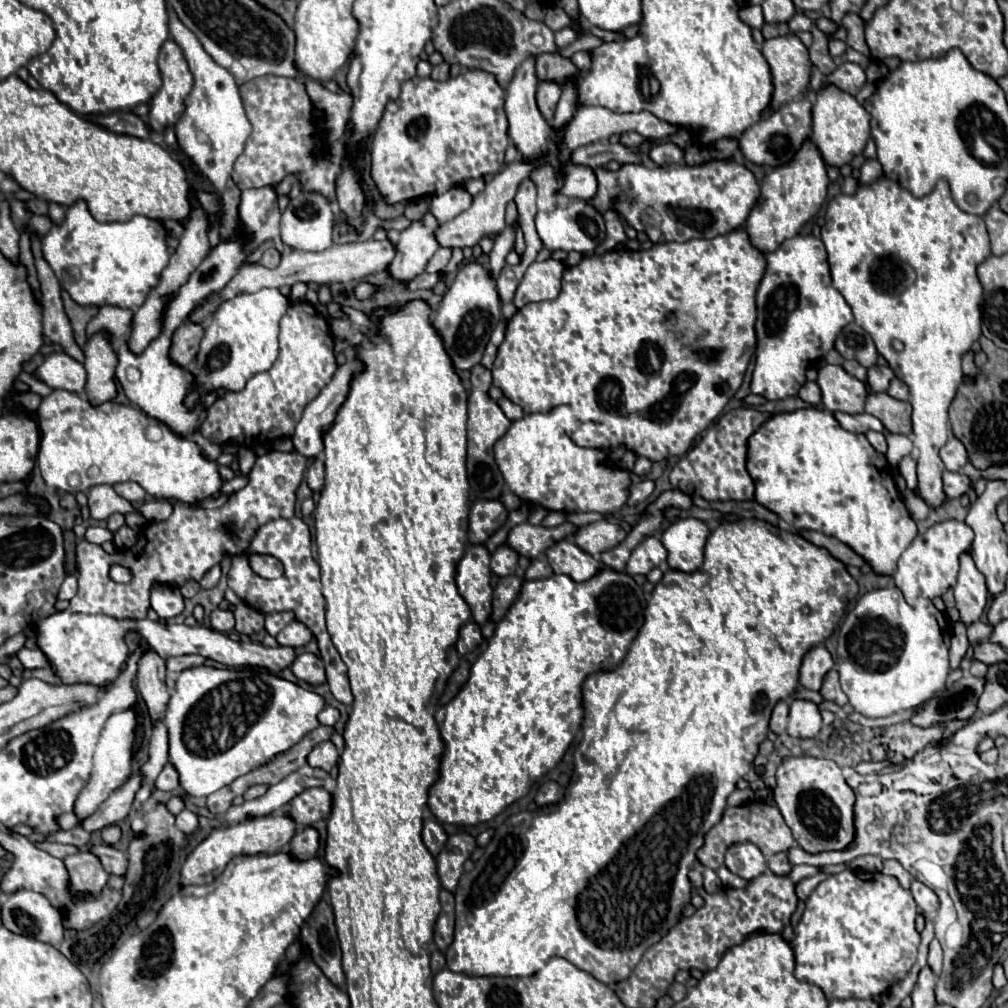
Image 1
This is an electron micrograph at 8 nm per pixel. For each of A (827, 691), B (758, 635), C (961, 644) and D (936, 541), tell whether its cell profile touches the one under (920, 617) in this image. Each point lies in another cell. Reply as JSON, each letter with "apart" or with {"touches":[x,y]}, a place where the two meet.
{"A":{"touches":[841,687]},"B":{"touches":[840,622]},"C":{"touches":[948,651]},"D":{"touches":[908,600]}}

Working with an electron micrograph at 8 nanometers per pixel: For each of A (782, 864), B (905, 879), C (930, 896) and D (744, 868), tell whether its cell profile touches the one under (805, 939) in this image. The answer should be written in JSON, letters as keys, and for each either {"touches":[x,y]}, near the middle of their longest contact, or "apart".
{"A":"apart","B":{"touches":[895,879]},"C":{"touches":[914,900]},"D":"apart"}

